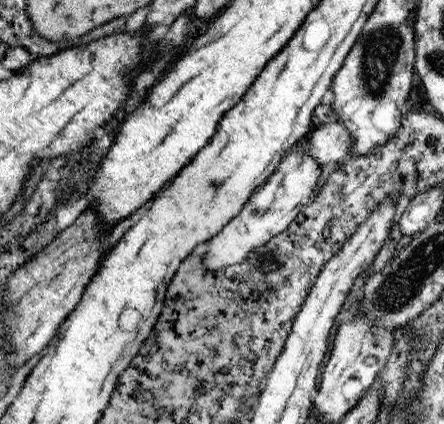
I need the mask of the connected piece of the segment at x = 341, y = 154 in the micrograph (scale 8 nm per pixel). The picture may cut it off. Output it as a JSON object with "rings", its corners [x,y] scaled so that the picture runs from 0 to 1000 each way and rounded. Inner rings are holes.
{"rings":[[[768,285],[714,290],[685,335],[694,358],[721,389],[775,380],[795,356],[797,325]]]}

